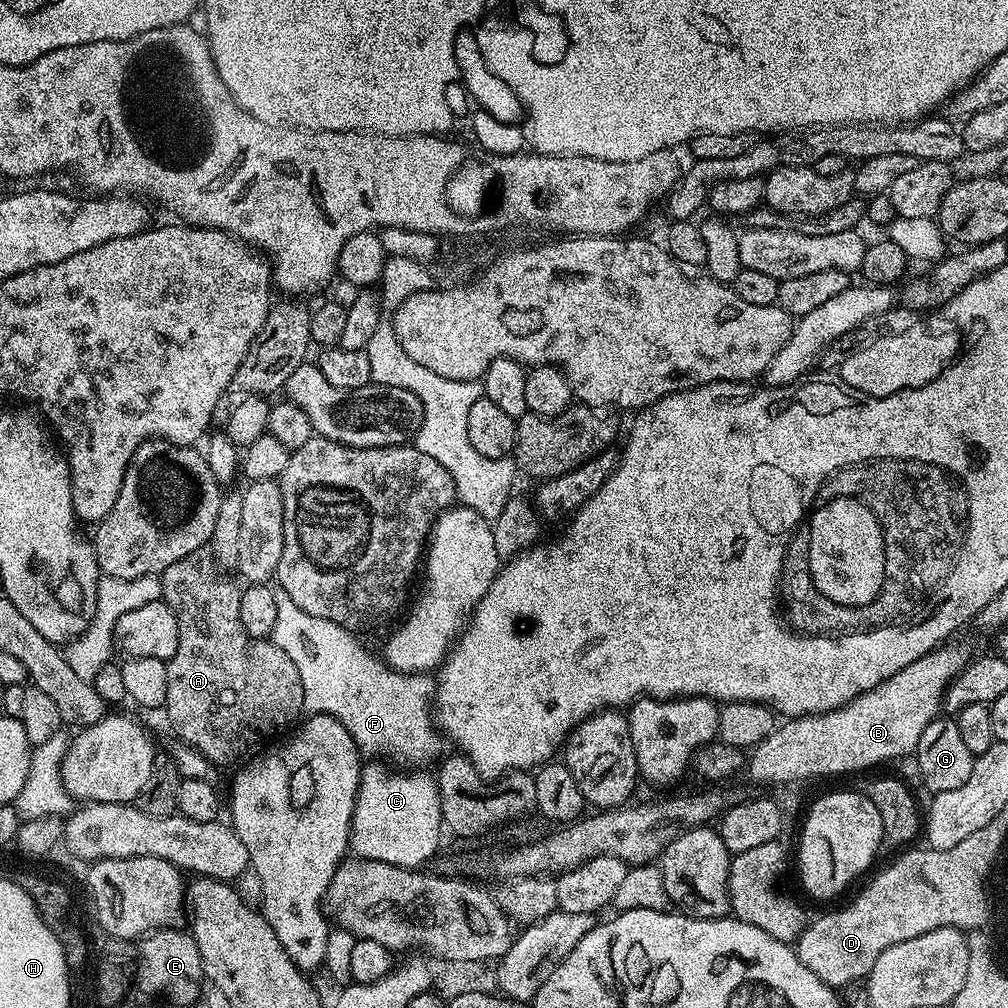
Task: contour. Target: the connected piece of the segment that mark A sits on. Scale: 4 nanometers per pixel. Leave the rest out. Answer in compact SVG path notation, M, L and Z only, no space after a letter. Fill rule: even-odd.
M207 547L199 548L194 554L186 554L186 558L178 558L178 562L166 566L166 570L159 573L162 599L170 606L170 610L174 610L174 618L178 618L178 646L170 659L166 661L168 665L166 670L166 698L162 705L162 712L168 715L168 724L176 731L176 736L180 739L179 743L203 754L208 759L208 763L213 766L236 763L236 765L239 765L245 758L259 753L265 745L275 741L285 731L283 728L287 724L293 723L292 725L295 725L301 719L300 712L305 711L302 677L298 675L298 666L294 666L294 662L290 662L287 654L279 646L272 643L271 639L252 640L250 634L246 634L246 629L242 627L242 614L238 614L241 589L236 588L235 582L228 576L231 575L222 571Z

